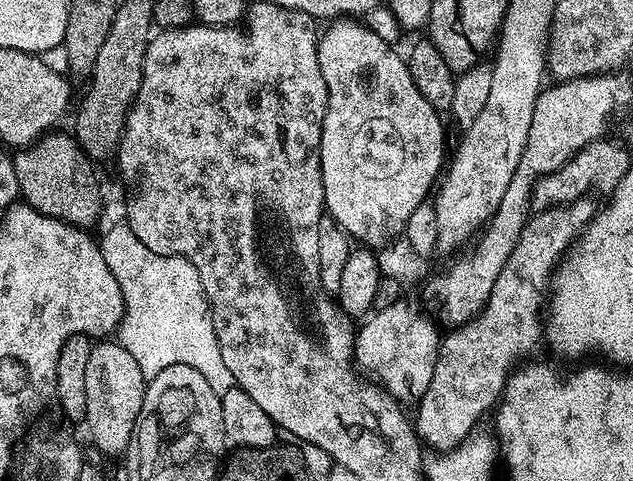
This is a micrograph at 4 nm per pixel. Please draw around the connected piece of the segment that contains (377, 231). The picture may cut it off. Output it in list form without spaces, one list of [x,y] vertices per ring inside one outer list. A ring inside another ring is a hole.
[[[342,16],[326,26],[329,27],[320,31],[317,40],[319,72],[327,88],[327,104],[321,121],[325,210],[350,239],[358,238],[361,241],[358,243],[369,248],[385,248],[404,231],[408,217],[426,201],[429,185],[433,181],[434,185],[442,173],[447,158],[445,134],[441,131],[442,115],[427,104],[415,88],[406,59],[401,59],[388,43],[378,41],[360,21]]]

